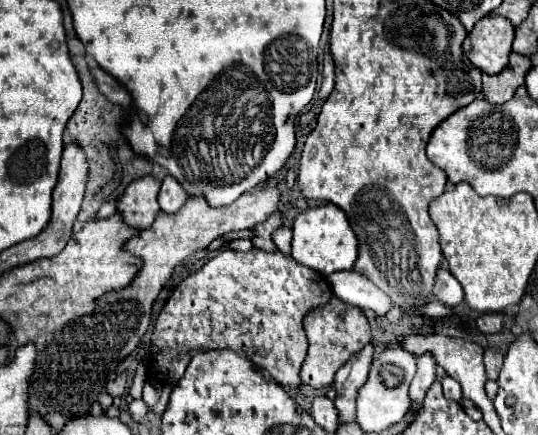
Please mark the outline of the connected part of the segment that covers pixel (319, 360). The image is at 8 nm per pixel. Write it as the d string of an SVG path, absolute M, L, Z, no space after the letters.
M332 297L332 301L328 305L324 305L322 309L314 309L306 315L304 321L304 331L308 335L308 355L306 361L302 365L302 383L310 385L314 389L322 389L322 387L330 387L334 381L336 371L358 351L362 351L362 347L372 339L370 337L370 323L364 317L364 313L358 307L346 305L344 301L340 301L338 297Z

